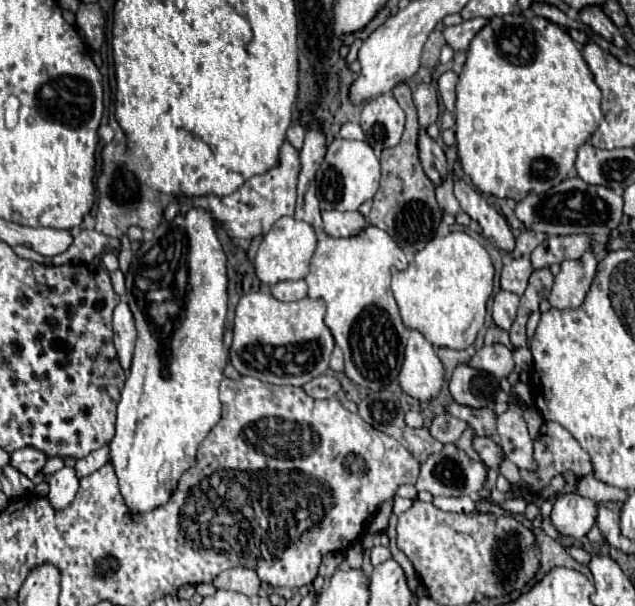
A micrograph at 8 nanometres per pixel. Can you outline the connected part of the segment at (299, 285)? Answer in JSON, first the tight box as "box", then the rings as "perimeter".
{"box":[271,280,307,302],"perimeter":[[[289,280],[271,286],[271,294],[281,302],[297,302],[307,296],[307,284],[305,280]]]}

